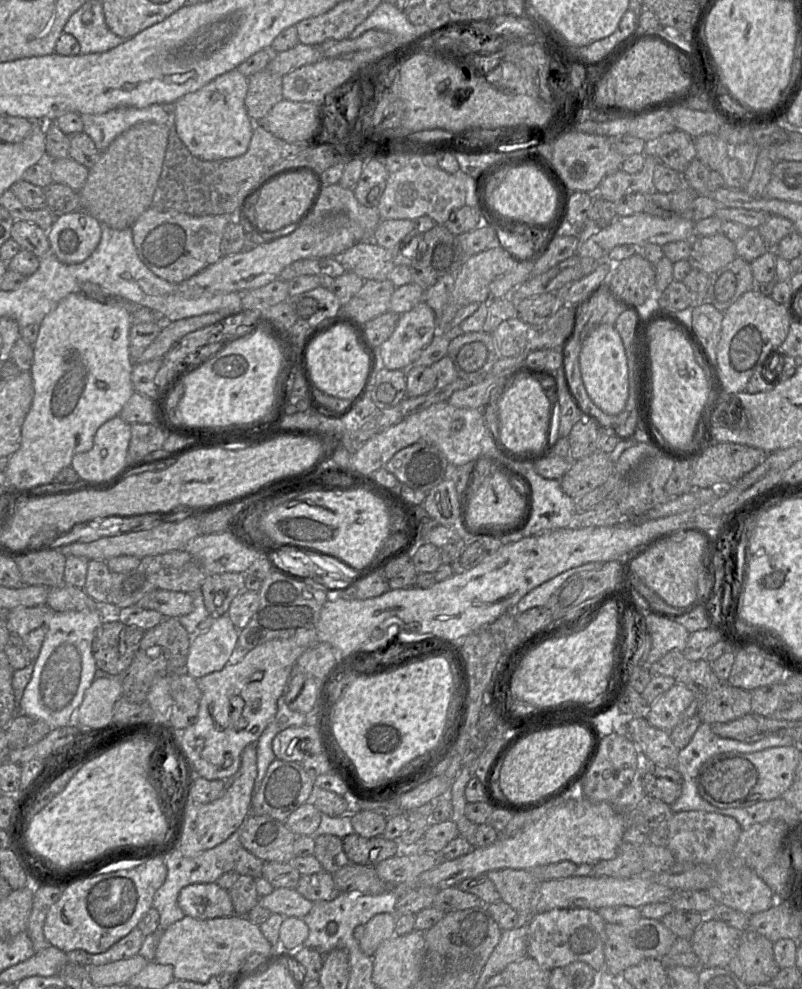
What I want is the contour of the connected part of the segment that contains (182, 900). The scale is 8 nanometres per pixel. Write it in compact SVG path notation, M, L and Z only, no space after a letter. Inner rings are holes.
M216 883L185 886L178 895L178 905L185 915L202 920L235 914L228 890Z

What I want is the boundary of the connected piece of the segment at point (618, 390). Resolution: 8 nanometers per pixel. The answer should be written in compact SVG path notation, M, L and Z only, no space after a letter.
M600 325L582 343L579 355L584 387L592 402L605 414L618 415L629 396L628 365L622 339L614 325Z

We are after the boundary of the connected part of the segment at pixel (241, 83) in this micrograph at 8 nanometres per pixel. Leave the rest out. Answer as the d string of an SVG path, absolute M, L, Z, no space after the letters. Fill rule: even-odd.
M234 69L175 102L176 131L192 155L216 161L238 157L247 151L255 126L245 108L247 89L248 77Z

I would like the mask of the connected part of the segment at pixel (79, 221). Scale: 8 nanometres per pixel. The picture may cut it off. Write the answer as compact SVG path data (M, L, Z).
M85 211L56 216L47 232L51 252L64 264L85 261L97 248L102 224Z

